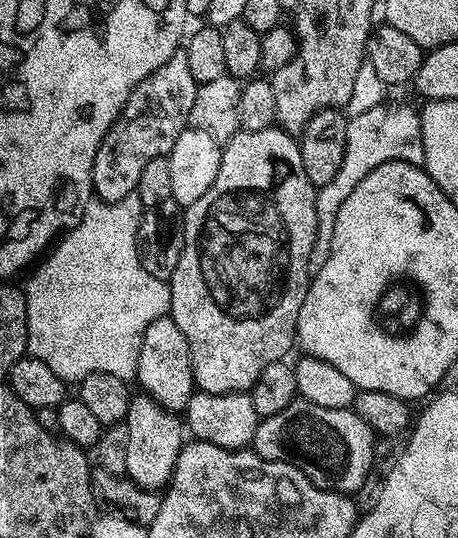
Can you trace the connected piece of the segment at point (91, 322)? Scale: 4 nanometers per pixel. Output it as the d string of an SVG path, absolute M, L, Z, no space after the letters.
M135 194L112 204L92 199L83 211L81 222L46 253L47 261L25 283L27 352L45 362L57 378L78 382L89 374L104 372L128 382L136 379L137 358L141 354L141 338L145 338L145 330L171 310L168 281L149 274L145 260L139 257L139 223L143 220L144 211L142 202Z

